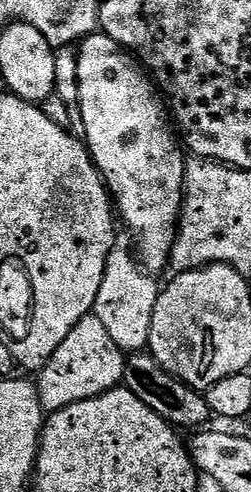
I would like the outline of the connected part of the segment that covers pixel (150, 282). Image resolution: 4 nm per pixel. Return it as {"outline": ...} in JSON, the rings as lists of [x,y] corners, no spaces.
{"outline":[[[118,236],[117,241],[111,247],[111,255],[107,255],[107,267],[103,271],[103,283],[99,287],[99,295],[95,295],[92,316],[103,323],[103,327],[111,335],[111,340],[115,342],[115,347],[119,347],[121,352],[132,355],[148,350],[151,339],[151,319],[155,319],[155,303],[159,292],[158,278],[150,275],[142,269],[138,263],[134,250],[131,248],[131,241],[128,236]]]}

